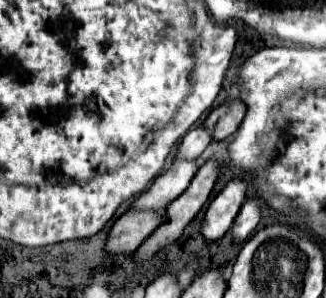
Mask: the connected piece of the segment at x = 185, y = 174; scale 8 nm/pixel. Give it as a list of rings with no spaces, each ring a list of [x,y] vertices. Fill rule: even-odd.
[[[173,161],[169,171],[161,173],[153,181],[153,185],[131,203],[129,209],[151,209],[151,211],[165,209],[173,199],[177,199],[187,189],[195,173],[197,173],[195,161]]]

